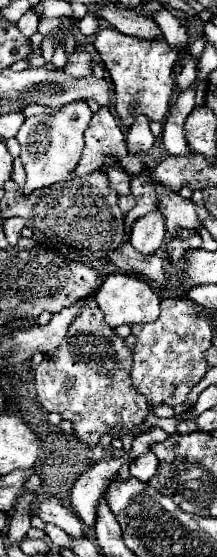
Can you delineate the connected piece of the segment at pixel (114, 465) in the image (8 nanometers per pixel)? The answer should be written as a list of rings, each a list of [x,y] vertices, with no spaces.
[[[126,456],[116,458],[116,460],[102,460],[76,480],[76,484],[70,492],[70,496],[72,496],[70,508],[84,522],[86,532],[90,532],[94,526],[96,504],[104,496],[104,488],[108,486],[108,480],[112,480],[112,476],[116,476],[116,472],[122,468],[122,464],[130,464],[130,462],[132,460],[128,460]]]

